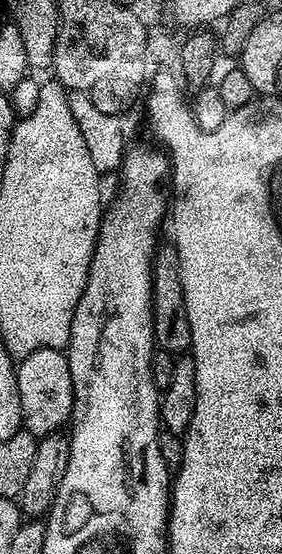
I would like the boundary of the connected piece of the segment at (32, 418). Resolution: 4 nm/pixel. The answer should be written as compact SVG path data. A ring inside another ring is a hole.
M58 349L34 351L19 358L16 378L18 399L22 399L23 428L34 434L37 439L61 432L69 424L74 407L74 383L70 379L70 363L67 356Z

